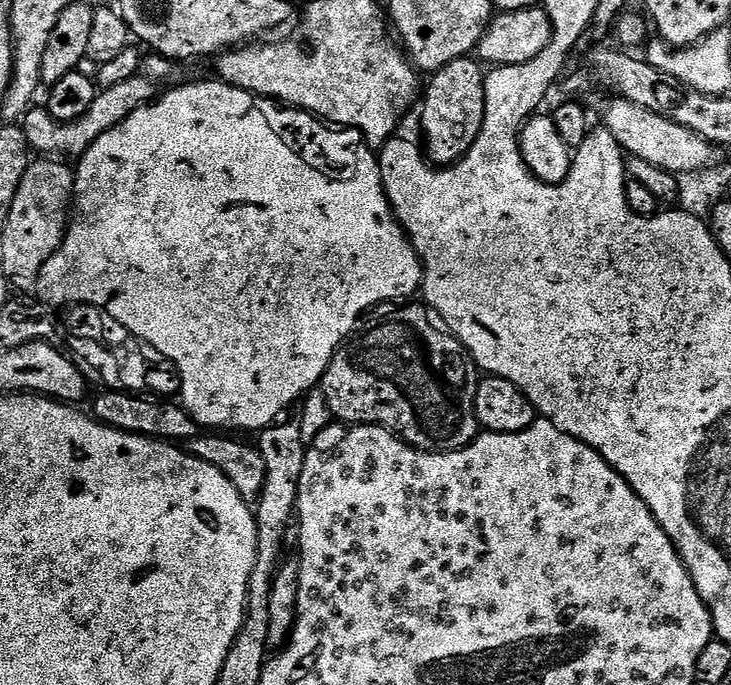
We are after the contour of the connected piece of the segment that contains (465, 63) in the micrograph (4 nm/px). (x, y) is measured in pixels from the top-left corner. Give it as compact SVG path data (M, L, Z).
M464 57L455 59L454 62L448 63L439 71L431 75L429 86L424 90L424 104L422 106L422 126L426 134L424 148L429 161L437 167L451 167L457 161L463 159L471 146L477 140L481 133L482 124L485 121L485 71L479 61L473 57Z

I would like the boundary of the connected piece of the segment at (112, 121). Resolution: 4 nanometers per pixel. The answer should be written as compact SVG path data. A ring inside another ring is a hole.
M143 74L134 78L126 78L126 82L118 82L118 86L110 86L103 90L97 91L94 103L90 106L90 110L86 110L86 114L82 114L82 118L71 120L63 124L49 114L47 107L33 106L24 113L22 117L22 127L26 138L28 139L29 149L38 151L40 154L55 154L60 158L79 158L83 156L84 151L98 139L102 134L106 134L106 130L114 130L114 126L118 126L126 118L130 118L130 114L134 114L134 110L138 110L142 106L146 106L158 95L156 89L157 81Z

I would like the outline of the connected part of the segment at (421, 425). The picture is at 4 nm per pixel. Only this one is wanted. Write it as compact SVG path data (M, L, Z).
M411 304L397 307L400 309L390 313L381 324L366 329L364 333L361 331L341 344L324 371L324 397L333 417L345 425L376 424L380 428L389 428L411 448L421 448L423 452L465 448L482 432L476 417L481 373L457 336L441 327L427 307Z

